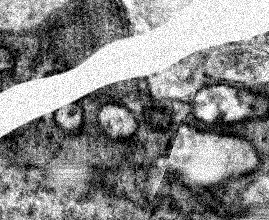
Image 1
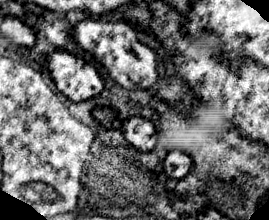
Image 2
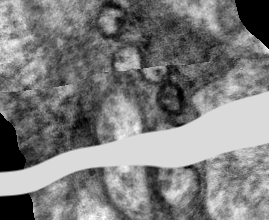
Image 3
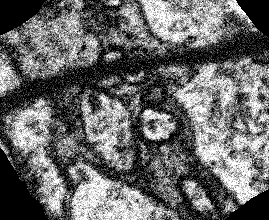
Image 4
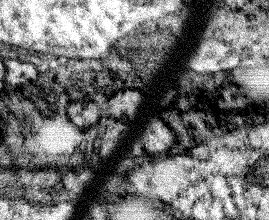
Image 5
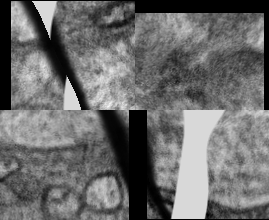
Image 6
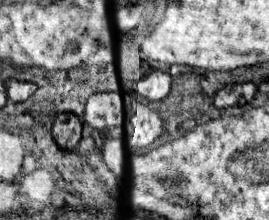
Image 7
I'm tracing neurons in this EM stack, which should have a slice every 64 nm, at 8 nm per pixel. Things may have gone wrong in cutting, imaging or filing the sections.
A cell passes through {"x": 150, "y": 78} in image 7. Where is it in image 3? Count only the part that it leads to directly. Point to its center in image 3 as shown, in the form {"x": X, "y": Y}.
{"x": 177, "y": 186}

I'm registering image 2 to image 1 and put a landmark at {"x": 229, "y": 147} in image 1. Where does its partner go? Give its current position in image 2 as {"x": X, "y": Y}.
{"x": 86, "y": 38}

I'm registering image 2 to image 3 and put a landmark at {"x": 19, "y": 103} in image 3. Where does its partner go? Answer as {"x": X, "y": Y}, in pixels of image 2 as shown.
{"x": 234, "y": 31}

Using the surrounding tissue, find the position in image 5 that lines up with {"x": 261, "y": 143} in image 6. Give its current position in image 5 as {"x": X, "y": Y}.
{"x": 226, "y": 9}

